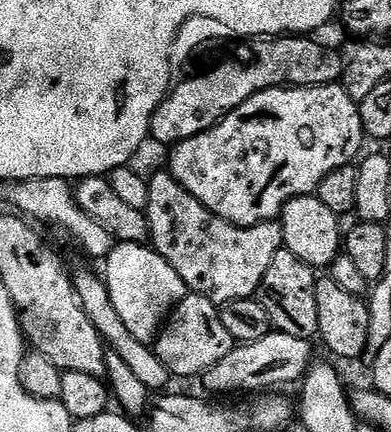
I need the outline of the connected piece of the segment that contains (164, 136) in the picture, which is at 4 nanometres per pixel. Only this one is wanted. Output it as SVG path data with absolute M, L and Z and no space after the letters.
M284 34L281 40L277 41L273 47L273 51L271 52L261 52L256 58L252 58L248 62L244 63L244 66L240 66L238 64L226 65L226 66L210 66L207 67L207 72L202 72L199 76L190 76L187 78L183 84L175 83L168 95L166 95L165 100L163 100L162 104L158 109L154 111L154 117L152 118L152 122L150 123L150 136L152 140L155 140L158 144L167 144L167 146L173 146L179 144L180 142L184 142L188 138L196 138L196 134L204 134L204 130L208 130L212 126L216 126L220 123L221 120L224 119L232 110L236 110L242 105L244 102L248 102L248 98L252 98L256 94L260 94L264 90L268 90L269 88L277 88L282 85L290 85L290 86L309 86L311 84L337 84L342 80L342 70L344 67L344 56L341 51L338 52L334 48L329 48L326 44L321 44L320 41L314 40L318 38L311 38L306 34Z

